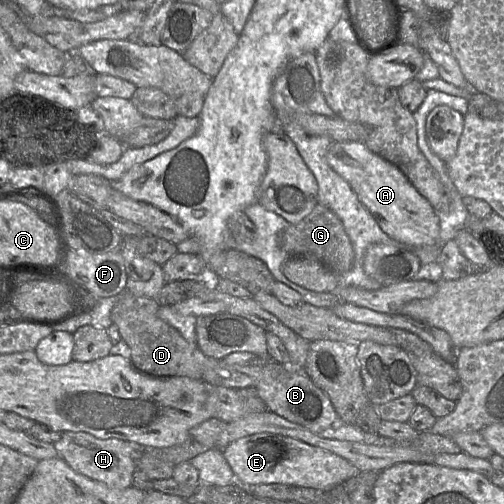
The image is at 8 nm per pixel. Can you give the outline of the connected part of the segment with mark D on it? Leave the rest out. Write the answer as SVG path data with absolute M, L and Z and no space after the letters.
M126 289L114 306L111 319L130 348L131 364L136 370L154 377L185 376L201 380L206 356L197 344L189 343L177 329L159 317L159 308L153 298L136 296Z

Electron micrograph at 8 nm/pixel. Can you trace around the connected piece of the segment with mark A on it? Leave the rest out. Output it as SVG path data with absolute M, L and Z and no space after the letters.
M333 142L330 146L328 153L327 153L327 162L329 166L338 173L344 180L346 180L353 191L356 193L360 202L368 209L368 211L373 215L375 220L377 221L380 228L385 232L390 238L393 240L406 245L408 247L422 247L422 246L431 246L439 241L440 237L440 224L439 218L437 216L436 210L432 207L427 199L425 199L410 183L410 181L406 178L406 176L402 173L402 171L395 166L394 164L390 163L389 161L385 160L381 156L371 152L364 143L361 142Z

